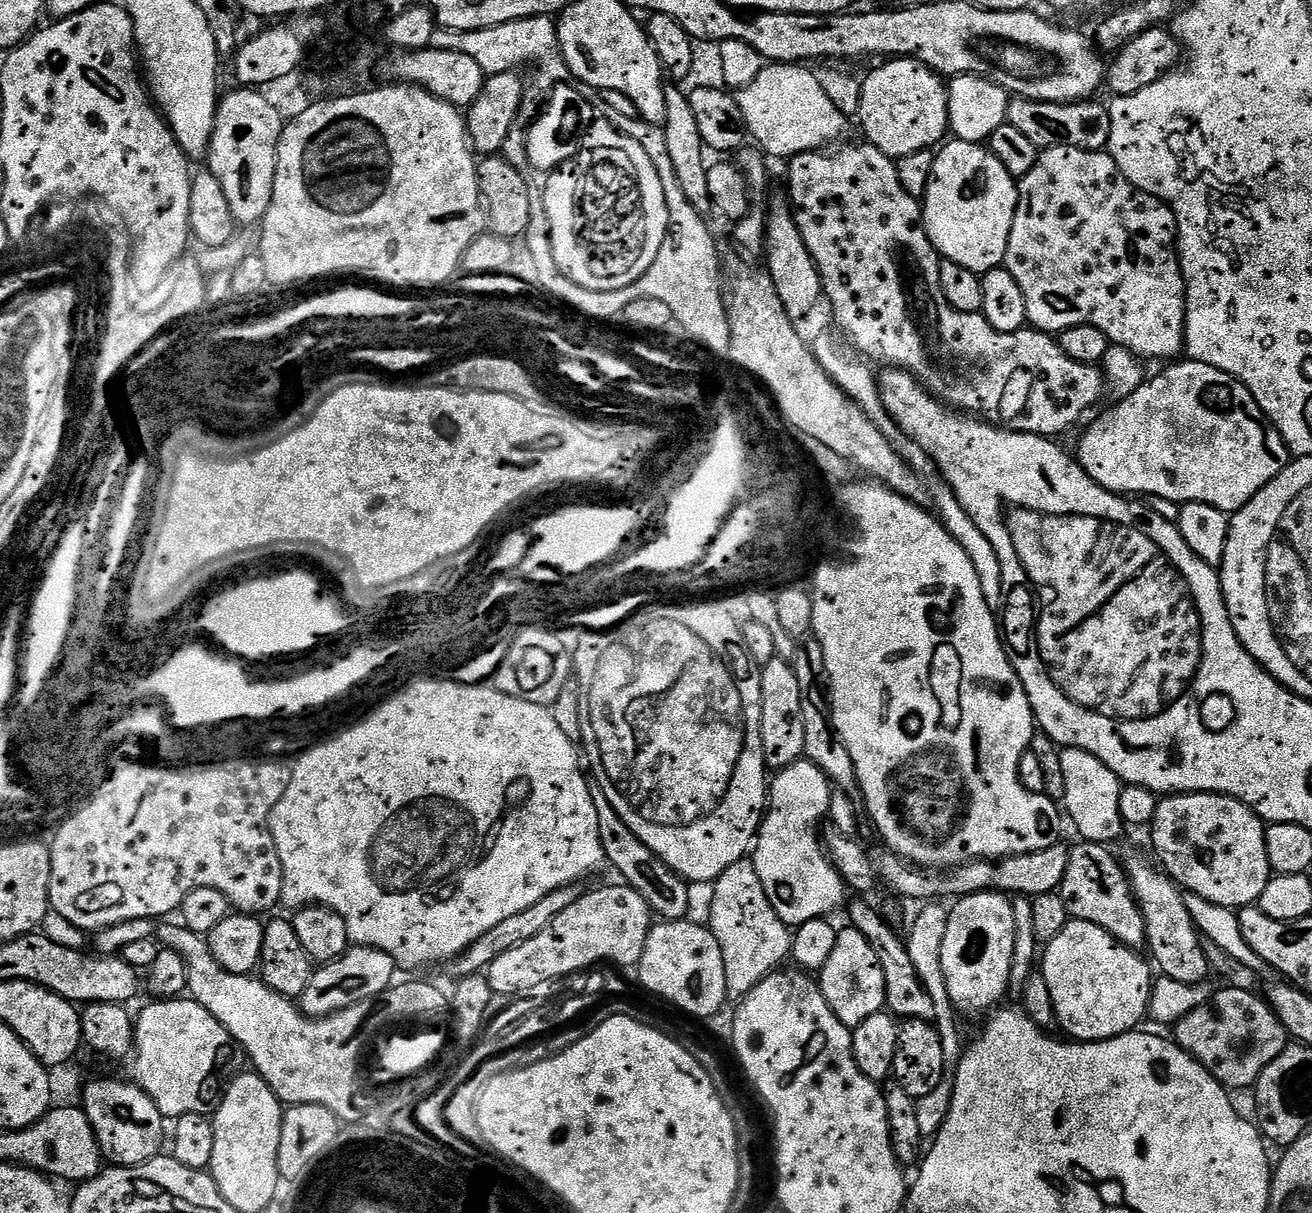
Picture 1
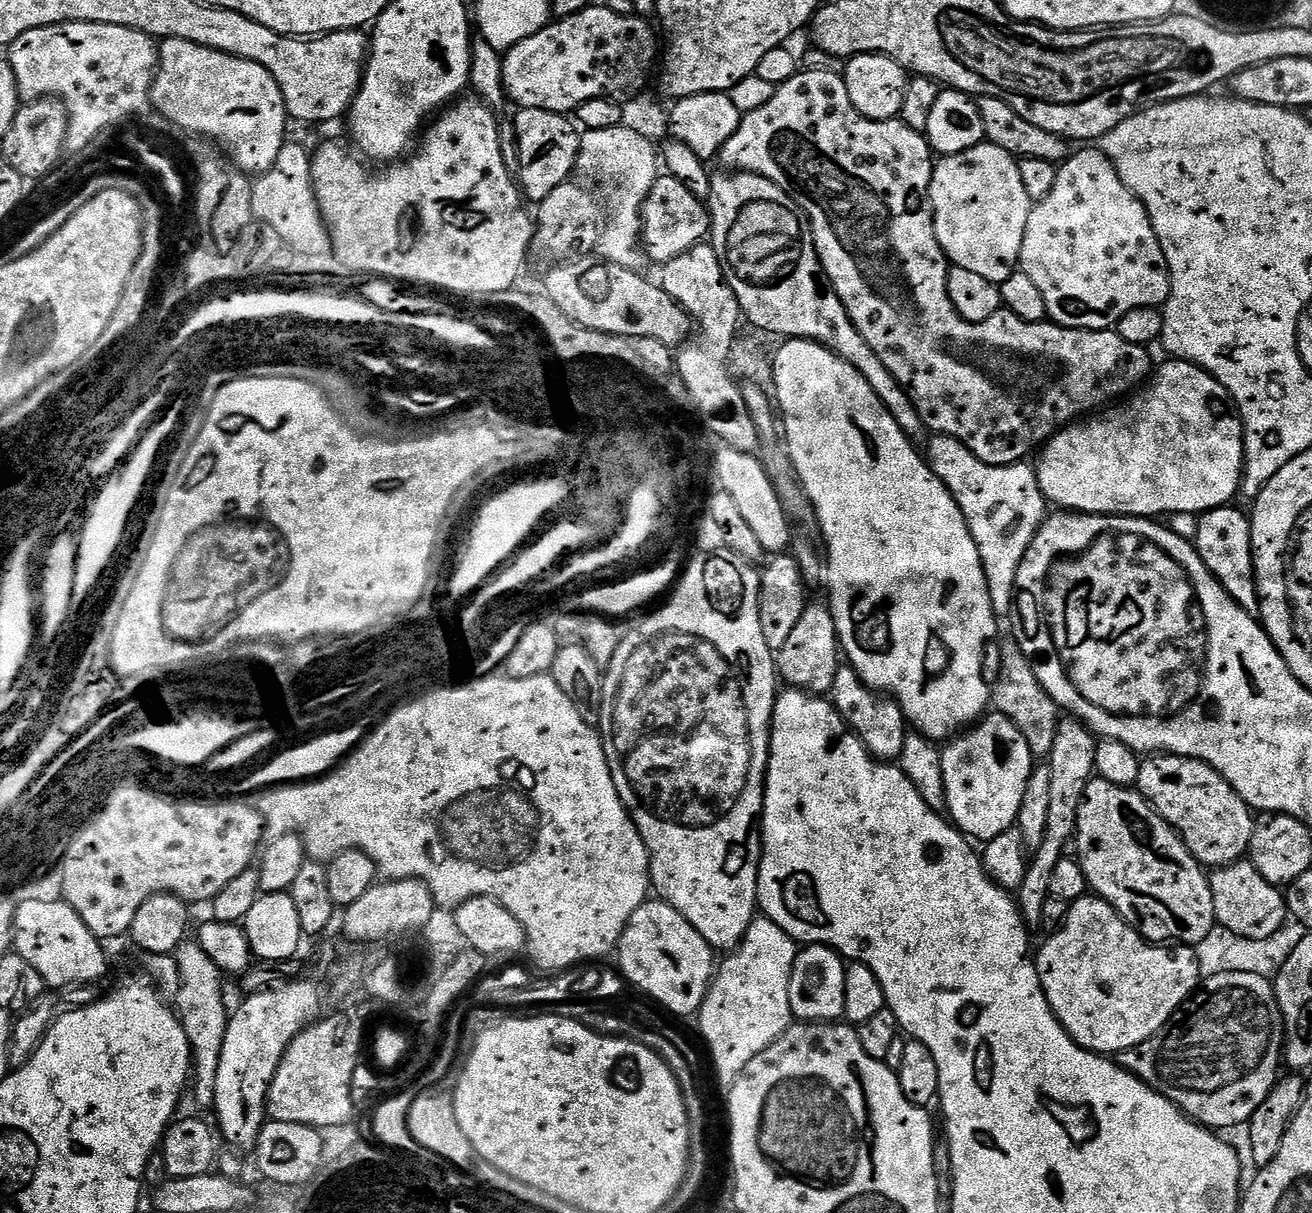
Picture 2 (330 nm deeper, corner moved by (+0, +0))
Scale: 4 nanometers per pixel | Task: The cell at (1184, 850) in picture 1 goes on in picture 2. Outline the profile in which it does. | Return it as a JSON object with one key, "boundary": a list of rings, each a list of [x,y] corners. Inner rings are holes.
{"boundary":[[[1152,754],[1141,763],[1135,787],[1153,810],[1183,838],[1192,857],[1205,869],[1225,868],[1249,855],[1253,809],[1209,764],[1185,756]]]}

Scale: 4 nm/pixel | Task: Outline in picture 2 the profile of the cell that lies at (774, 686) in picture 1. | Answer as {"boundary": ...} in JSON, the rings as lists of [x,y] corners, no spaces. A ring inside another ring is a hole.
{"boundary":[[[809,603],[802,618],[798,618],[798,626],[794,626],[786,642],[775,649],[776,674],[783,683],[784,680],[788,683],[785,685],[789,689],[824,696],[830,692],[835,674],[842,667],[841,656],[840,641],[836,638],[836,627],[827,607],[823,603]]]}

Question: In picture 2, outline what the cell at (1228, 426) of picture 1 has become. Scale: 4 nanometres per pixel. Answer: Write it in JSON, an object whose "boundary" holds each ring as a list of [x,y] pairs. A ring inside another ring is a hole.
{"boundary":[[[1172,358],[1169,359],[1166,366],[1155,369],[1151,373],[1150,379],[1139,391],[1129,395],[1123,403],[1116,407],[1111,410],[1101,411],[1091,418],[1084,418],[1079,422],[1073,422],[1061,428],[1047,444],[1039,449],[1038,457],[1040,456],[1040,461],[1035,461],[1034,464],[1036,481],[1040,487],[1040,492],[1049,505],[1057,504],[1055,506],[1057,509],[1069,512],[1083,512],[1090,516],[1164,518],[1160,516],[1166,515],[1167,512],[1196,512],[1195,514],[1203,514],[1215,508],[1231,505],[1235,501],[1232,499],[1238,496],[1240,492],[1240,482],[1244,474],[1244,427],[1241,426],[1239,415],[1237,415],[1230,403],[1227,390],[1212,375],[1201,370],[1196,364]]]}

